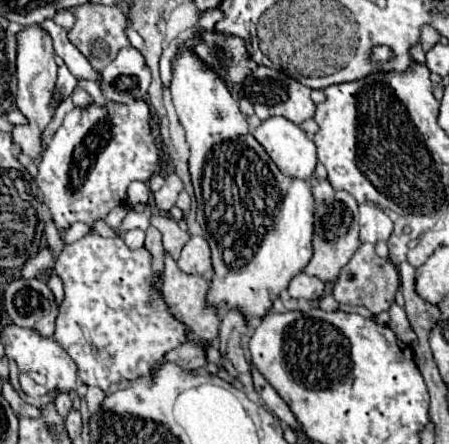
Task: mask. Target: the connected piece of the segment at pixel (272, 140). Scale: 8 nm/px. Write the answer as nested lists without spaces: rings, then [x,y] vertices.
[[[273,116],[263,120],[253,136],[283,174],[301,180],[313,176],[317,152],[313,140],[301,130],[301,126],[283,116]]]

